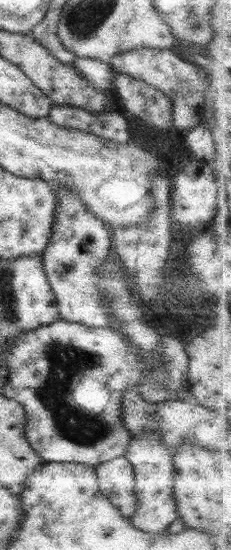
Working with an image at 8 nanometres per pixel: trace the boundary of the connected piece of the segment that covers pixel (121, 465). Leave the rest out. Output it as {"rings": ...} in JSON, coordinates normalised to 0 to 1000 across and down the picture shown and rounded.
{"rings":[[[537,831],[407,849],[424,885],[519,936],[571,942],[589,925],[584,864],[571,844]]]}

